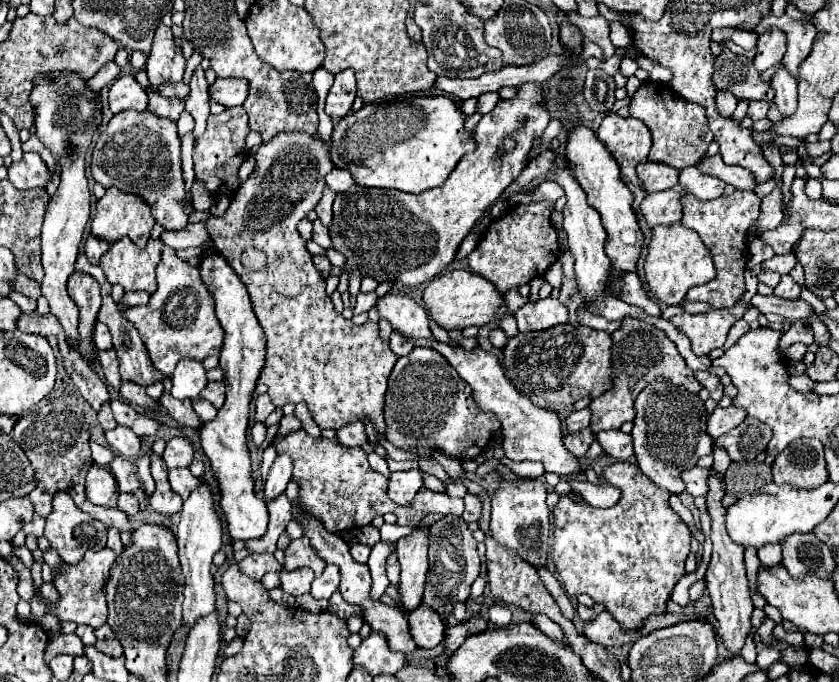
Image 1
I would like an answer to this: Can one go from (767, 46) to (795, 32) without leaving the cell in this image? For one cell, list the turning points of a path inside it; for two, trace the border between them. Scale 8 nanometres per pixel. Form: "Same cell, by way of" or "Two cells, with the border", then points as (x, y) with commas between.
Two cells, with the border (760, 35), (769, 32), (773, 27), (785, 34), (787, 50), (781, 62)

